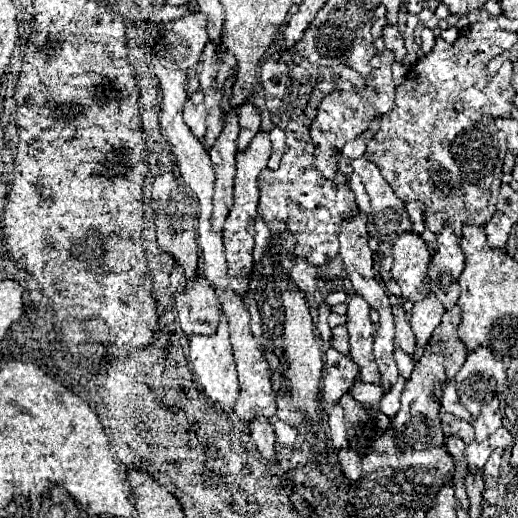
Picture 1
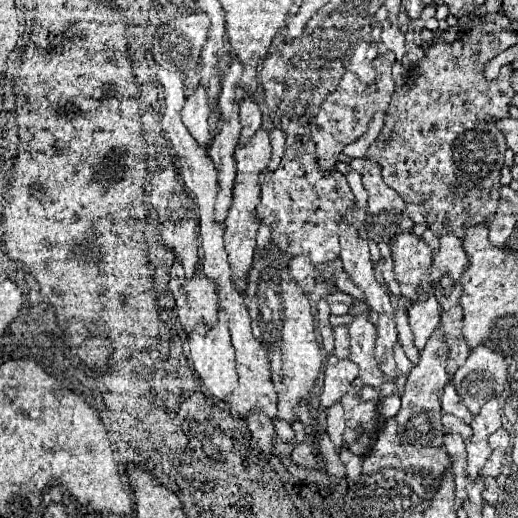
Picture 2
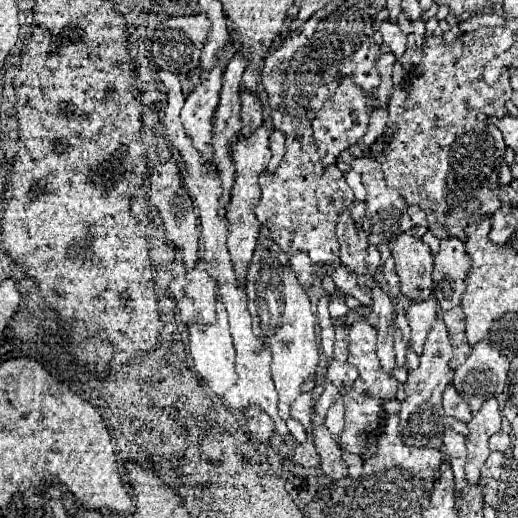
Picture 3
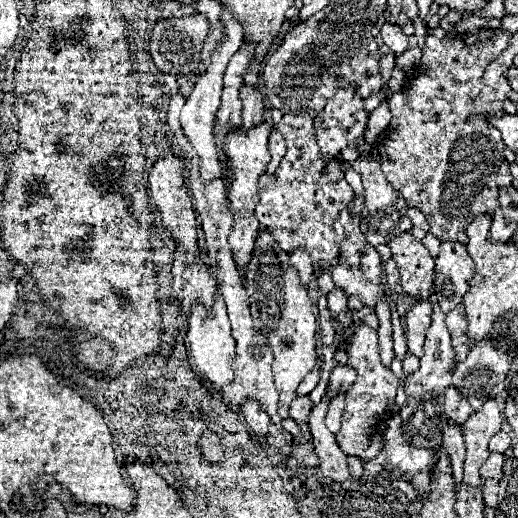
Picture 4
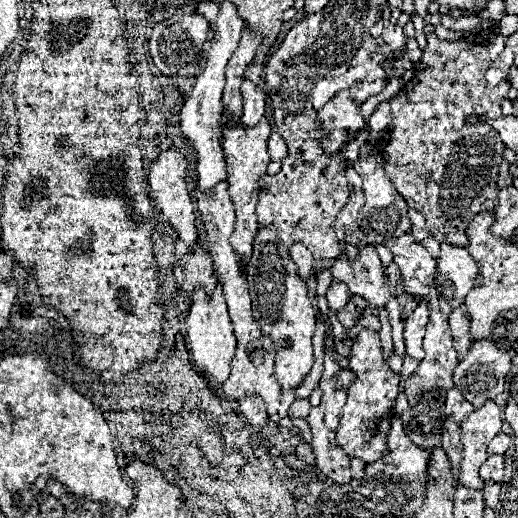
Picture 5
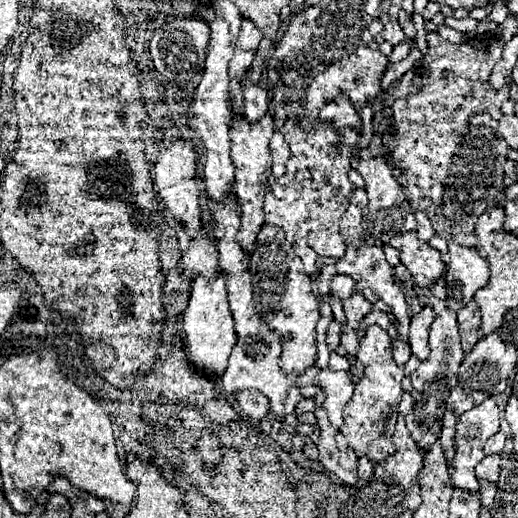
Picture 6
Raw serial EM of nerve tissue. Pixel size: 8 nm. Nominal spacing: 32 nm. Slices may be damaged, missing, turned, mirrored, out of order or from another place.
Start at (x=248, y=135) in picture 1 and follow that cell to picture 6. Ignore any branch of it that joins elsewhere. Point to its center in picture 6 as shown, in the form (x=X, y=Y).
(x=256, y=99)

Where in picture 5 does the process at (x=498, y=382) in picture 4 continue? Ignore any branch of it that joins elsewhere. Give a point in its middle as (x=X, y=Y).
(x=483, y=375)

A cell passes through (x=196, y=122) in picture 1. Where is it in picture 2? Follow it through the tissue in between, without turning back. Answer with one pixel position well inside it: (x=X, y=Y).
(x=195, y=115)

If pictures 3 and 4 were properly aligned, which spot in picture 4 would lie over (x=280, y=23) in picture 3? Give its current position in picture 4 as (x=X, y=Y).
(x=280, y=23)

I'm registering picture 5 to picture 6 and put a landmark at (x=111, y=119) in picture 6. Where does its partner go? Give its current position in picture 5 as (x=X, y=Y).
(x=110, y=118)

